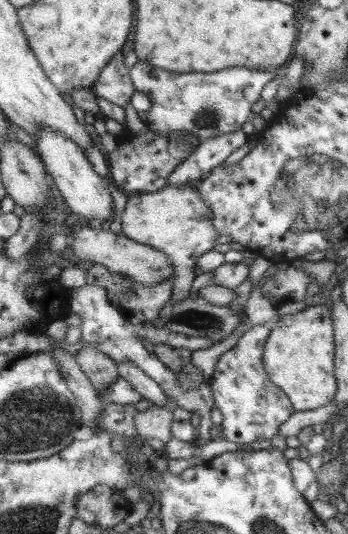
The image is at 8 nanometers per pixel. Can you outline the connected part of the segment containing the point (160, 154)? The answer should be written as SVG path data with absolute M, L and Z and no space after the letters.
M172 132L173 136L162 136L157 134L156 136L148 140L148 144L144 146L144 142L136 142L135 135L130 134L128 137L134 136L134 152L128 144L122 146L120 140L120 148L122 150L116 150L105 153L106 162L109 168L109 176L112 178L118 186L118 188L126 194L140 194L156 192L161 188L164 188L168 184L168 175L176 169L178 164L182 163L198 145L198 140L194 140L192 136L180 136L176 132Z

